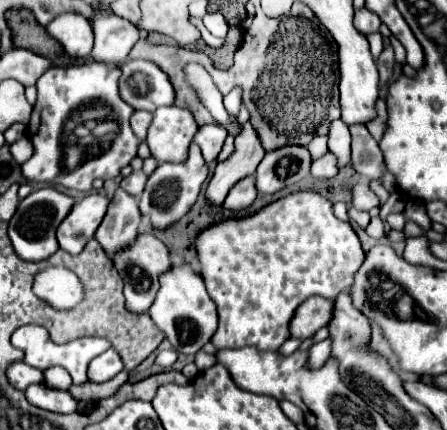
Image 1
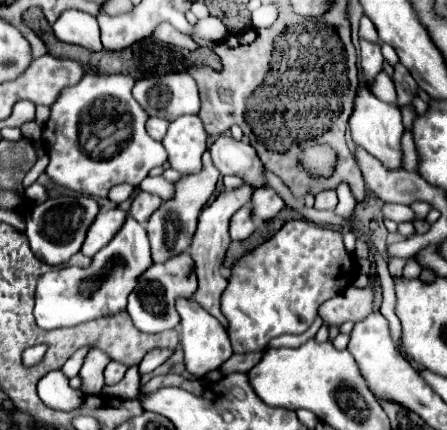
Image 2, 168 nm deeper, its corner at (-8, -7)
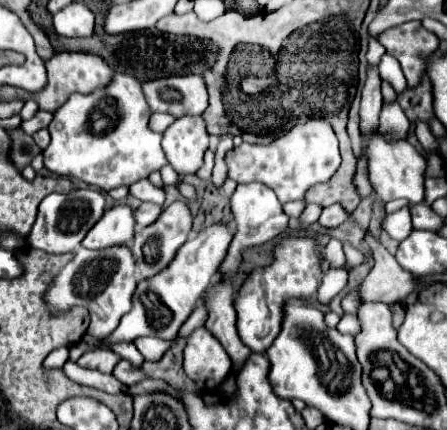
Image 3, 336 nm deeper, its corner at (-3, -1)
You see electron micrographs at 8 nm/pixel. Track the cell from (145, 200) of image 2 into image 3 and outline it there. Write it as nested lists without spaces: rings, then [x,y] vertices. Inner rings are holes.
[[[143,202],[143,204],[135,210],[137,230],[141,230],[141,228],[145,228],[145,226],[151,226],[151,222],[155,222],[155,218],[159,218],[159,214],[161,214],[161,206]]]

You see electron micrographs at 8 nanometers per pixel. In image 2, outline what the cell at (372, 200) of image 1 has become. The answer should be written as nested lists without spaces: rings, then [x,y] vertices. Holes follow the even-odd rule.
[[[384,204],[382,216],[390,218],[394,222],[412,222],[414,220],[414,212],[410,210],[410,206],[402,206],[402,204]]]

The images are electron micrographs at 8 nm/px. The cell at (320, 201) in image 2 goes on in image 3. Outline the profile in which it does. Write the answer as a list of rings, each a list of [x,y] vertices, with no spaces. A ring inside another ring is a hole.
[[[307,204],[305,210],[303,210],[301,216],[299,216],[299,222],[301,222],[301,224],[313,224],[313,222],[319,220],[319,214],[321,214],[321,206],[317,206],[317,204]]]

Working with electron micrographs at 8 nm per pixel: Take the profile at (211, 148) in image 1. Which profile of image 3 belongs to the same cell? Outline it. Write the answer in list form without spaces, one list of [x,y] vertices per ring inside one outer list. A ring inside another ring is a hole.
[[[309,118],[303,124],[295,124],[285,136],[273,140],[271,144],[259,146],[243,142],[227,154],[229,178],[237,184],[261,182],[277,194],[281,204],[289,200],[305,200],[305,192],[319,182],[327,182],[337,172],[339,164],[341,156],[337,136],[331,124],[323,122],[323,118]]]

